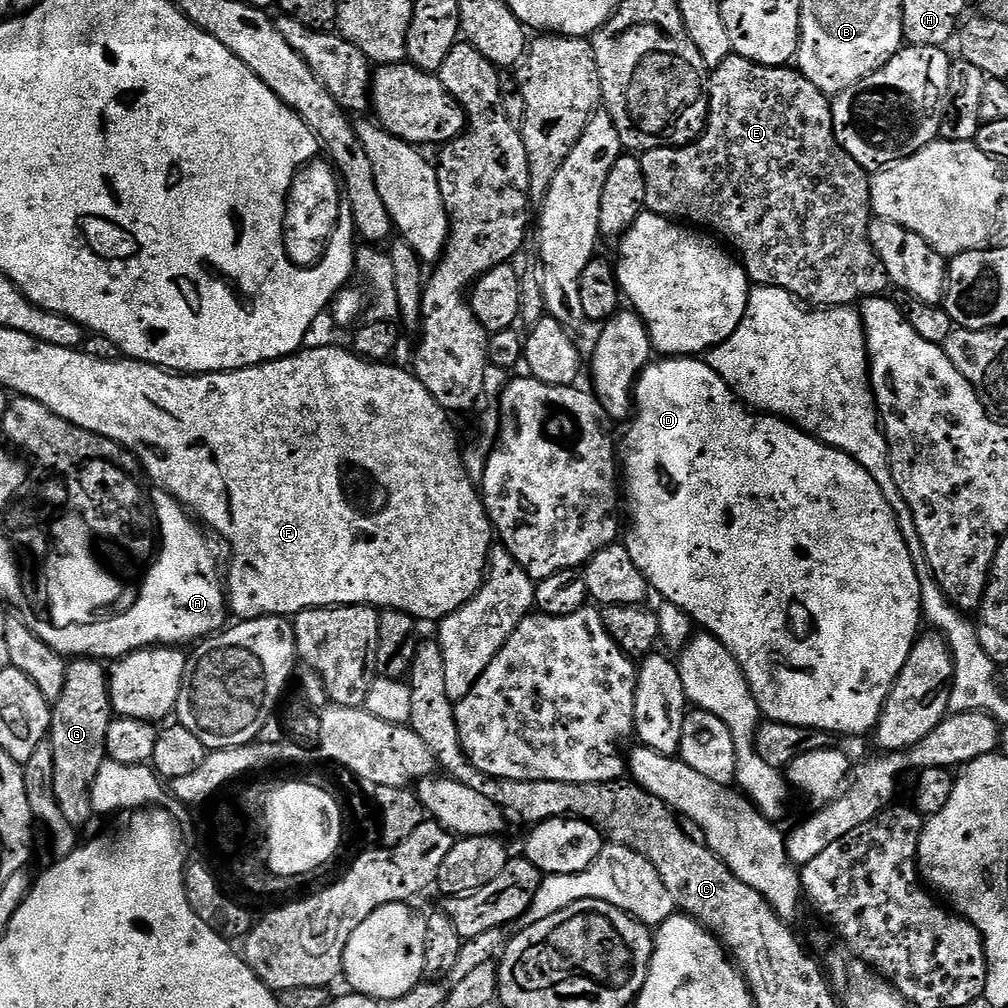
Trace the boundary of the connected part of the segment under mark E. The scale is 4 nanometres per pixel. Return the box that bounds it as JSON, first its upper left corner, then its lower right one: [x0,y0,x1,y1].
[639,66,890,310]

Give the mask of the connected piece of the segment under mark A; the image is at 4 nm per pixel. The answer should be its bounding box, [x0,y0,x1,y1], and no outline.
[39,520,226,662]

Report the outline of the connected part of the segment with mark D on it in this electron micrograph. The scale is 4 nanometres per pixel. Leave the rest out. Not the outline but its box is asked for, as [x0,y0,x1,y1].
[622,358,922,736]

